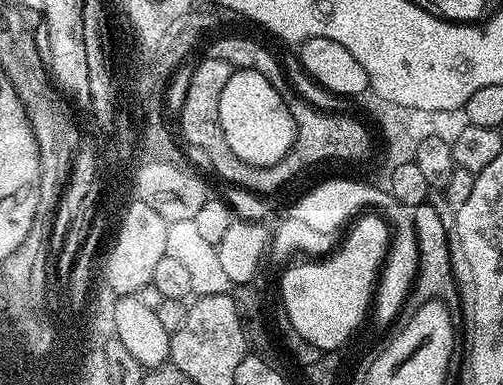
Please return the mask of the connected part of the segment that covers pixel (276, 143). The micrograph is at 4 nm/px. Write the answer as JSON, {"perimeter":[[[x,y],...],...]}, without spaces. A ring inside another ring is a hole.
{"perimeter":[[[255,70],[230,72],[227,87],[219,100],[219,122],[231,151],[249,165],[277,165],[289,153],[297,137],[297,124],[287,103],[275,87]]]}

